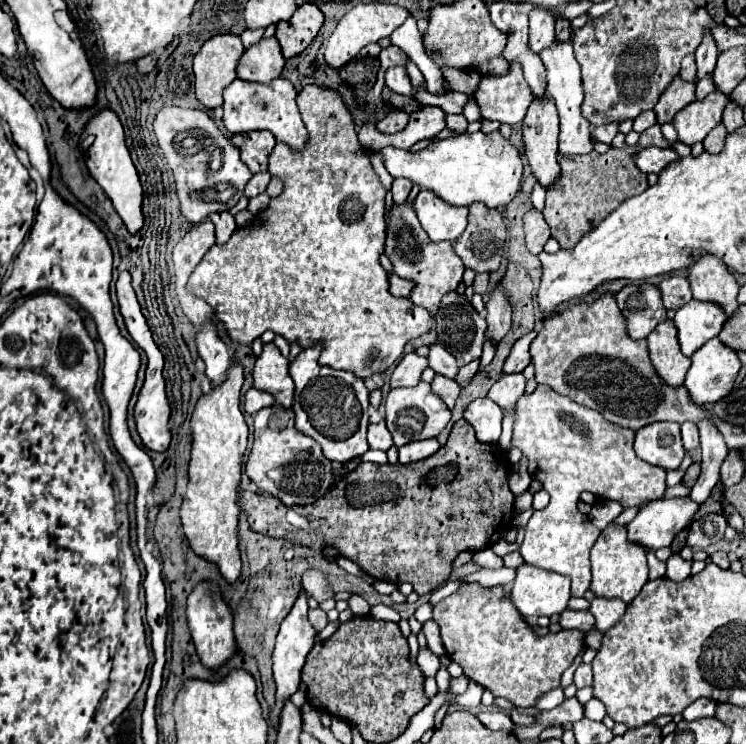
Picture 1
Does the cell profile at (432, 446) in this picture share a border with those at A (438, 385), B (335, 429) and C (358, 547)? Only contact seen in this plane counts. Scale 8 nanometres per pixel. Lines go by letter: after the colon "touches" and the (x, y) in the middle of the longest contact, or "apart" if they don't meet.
A: apart
B: apart
C: touches (420, 460)

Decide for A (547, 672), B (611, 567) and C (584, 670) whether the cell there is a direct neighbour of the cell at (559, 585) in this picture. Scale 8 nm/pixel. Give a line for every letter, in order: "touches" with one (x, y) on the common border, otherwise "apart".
A: touches (516, 607)
B: apart
C: apart

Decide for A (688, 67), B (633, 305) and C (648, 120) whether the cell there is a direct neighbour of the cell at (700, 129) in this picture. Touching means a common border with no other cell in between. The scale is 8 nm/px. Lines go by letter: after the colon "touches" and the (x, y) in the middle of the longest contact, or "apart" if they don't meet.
A: apart
B: apart
C: apart

